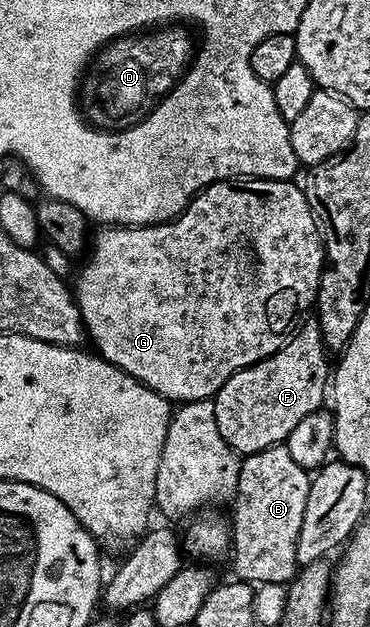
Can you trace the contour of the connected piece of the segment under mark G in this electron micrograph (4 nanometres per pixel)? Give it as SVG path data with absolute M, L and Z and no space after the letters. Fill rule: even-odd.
M228 178L226 182L210 182L190 198L187 208L178 218L159 222L156 226L111 226L92 235L88 247L89 259L76 271L71 282L73 299L81 313L88 341L94 342L96 353L106 362L115 364L147 388L159 392L173 404L203 402L212 399L231 375L271 356L289 339L299 319L314 309L317 289L321 283L321 268L325 265L325 247L321 231L307 204L304 189L296 181L276 182L270 178Z

